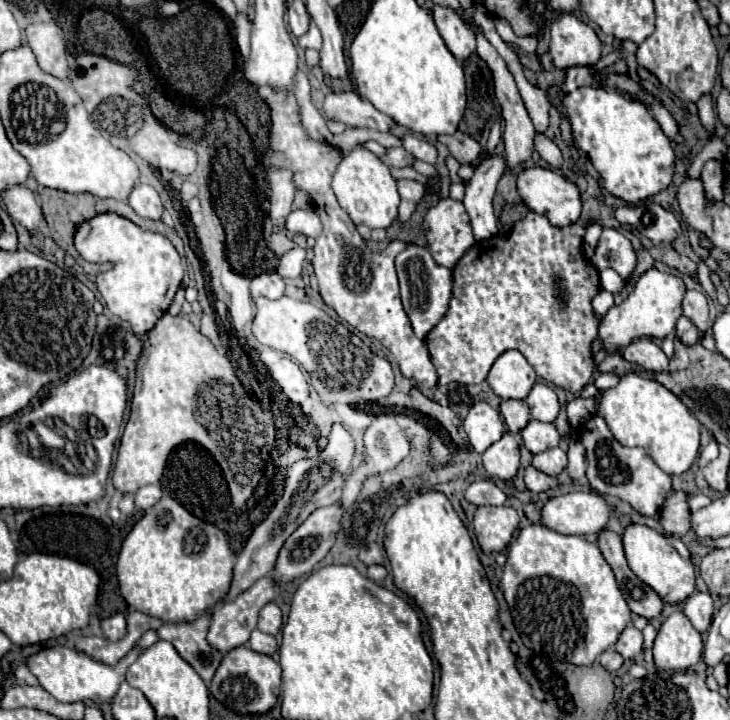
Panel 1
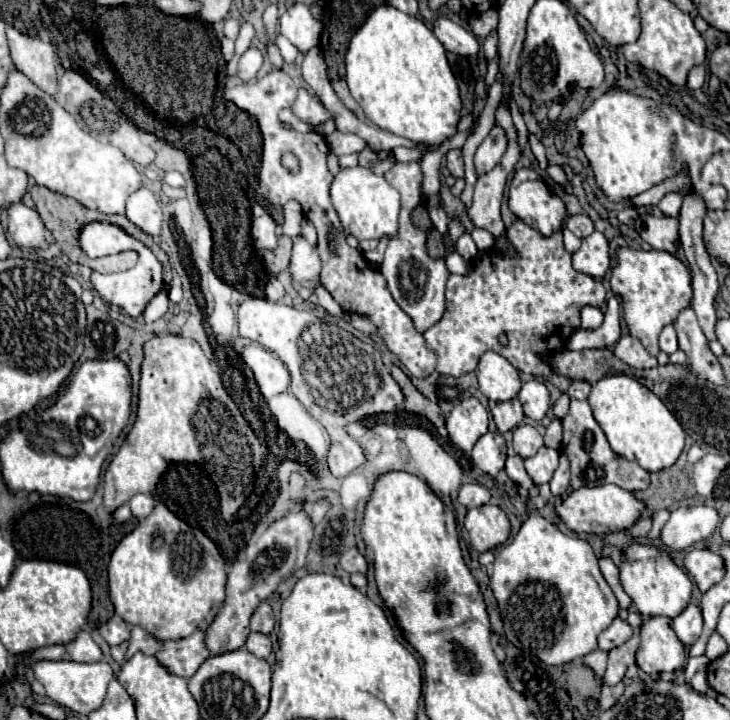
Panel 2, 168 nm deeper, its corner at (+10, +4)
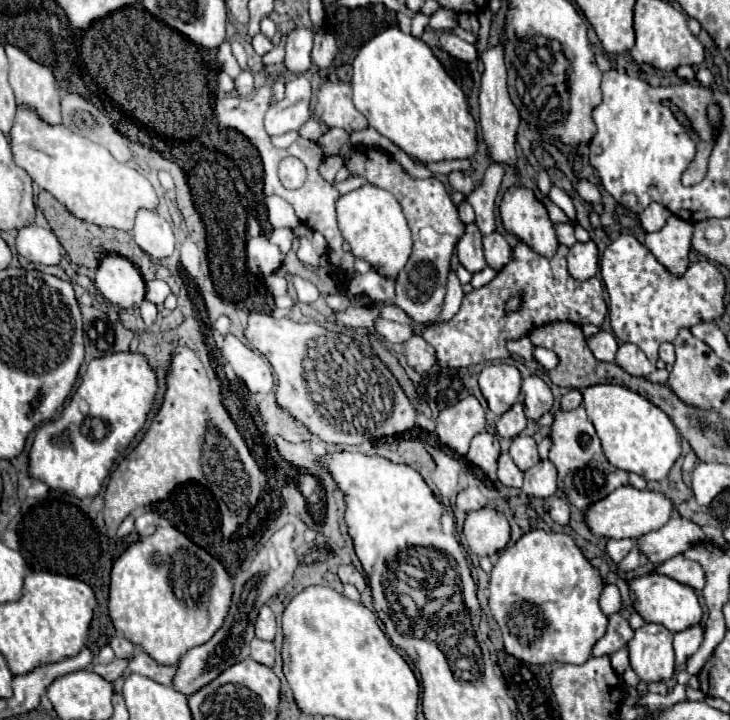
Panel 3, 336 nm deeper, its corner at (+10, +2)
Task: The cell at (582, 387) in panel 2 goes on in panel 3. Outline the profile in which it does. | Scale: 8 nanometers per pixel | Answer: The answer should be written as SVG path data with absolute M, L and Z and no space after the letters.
M568 390L564 396L562 396L562 408L564 410L572 410L572 408L578 408L582 404L582 392L580 390Z

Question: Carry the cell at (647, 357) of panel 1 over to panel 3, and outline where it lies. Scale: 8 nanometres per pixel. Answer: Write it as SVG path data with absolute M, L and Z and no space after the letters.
M620 344L616 364L622 366L632 376L644 376L644 378L648 378L656 370L656 366L646 358L646 354L634 344Z

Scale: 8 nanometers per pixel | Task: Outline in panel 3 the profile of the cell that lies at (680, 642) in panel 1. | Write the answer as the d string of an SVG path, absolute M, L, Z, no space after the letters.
M644 624L628 642L630 666L644 682L668 680L674 674L672 632L660 624Z

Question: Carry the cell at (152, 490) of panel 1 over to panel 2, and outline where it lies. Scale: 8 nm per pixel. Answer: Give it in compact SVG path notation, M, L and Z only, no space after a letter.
M136 494L132 500L130 500L130 508L132 508L132 514L142 520L146 516L150 516L152 508L154 508L154 498L152 494Z

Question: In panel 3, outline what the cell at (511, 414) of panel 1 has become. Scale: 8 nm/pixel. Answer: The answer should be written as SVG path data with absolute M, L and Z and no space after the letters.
M516 402L508 412L496 418L496 430L502 438L514 438L526 428L526 416L524 416L524 406Z

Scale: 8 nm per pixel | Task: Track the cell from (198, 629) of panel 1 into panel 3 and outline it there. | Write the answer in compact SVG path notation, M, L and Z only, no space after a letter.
M116 658L114 662L110 662L110 664L94 664L94 672L96 674L100 674L102 678L106 678L108 682L112 682L112 680L116 680L116 678L120 678L122 676L122 672L126 670L126 666L128 666L128 662L130 662L130 658Z

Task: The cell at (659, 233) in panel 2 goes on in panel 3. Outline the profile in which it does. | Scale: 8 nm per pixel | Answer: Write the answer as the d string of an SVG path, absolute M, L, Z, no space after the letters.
M672 214L662 230L646 234L644 244L672 274L682 274L688 268L690 238L692 224Z

